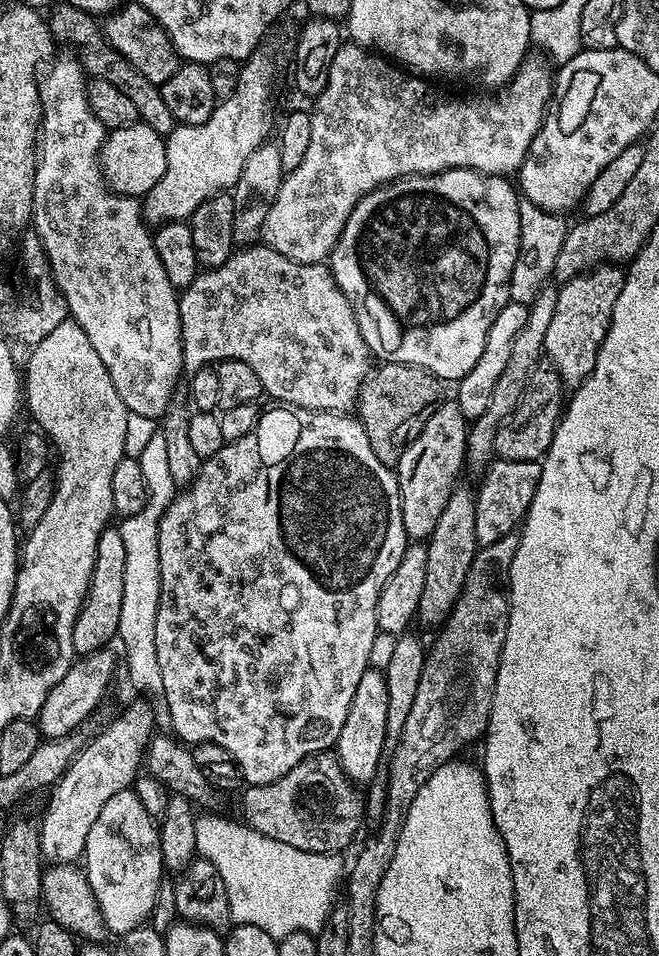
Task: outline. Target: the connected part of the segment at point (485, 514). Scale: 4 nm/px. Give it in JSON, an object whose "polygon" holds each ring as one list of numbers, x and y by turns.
{"polygon":[[493,459,479,477,480,488,475,489,476,509,474,510,474,534,477,545,493,544,506,534,517,531,524,523,534,490,538,490,540,460,514,462,513,460]]}

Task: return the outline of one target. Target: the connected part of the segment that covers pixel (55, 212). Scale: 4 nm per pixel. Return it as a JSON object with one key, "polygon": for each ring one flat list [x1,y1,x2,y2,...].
{"polygon":[[57,55,47,65,47,68,49,67,48,73,46,73,46,68,40,80,40,139,36,150,34,194,32,195,32,218,30,224,42,242,54,282,58,286,60,293,64,295,69,317,75,320,78,326,82,326,82,330,86,334,86,338,90,338,90,343,93,344,94,350,98,350,98,358,102,358,102,366,106,366,106,370,110,374,110,382,114,382,114,390,118,390,118,398,122,398,122,402,128,407,129,413,133,417,141,416,144,420,159,421,173,403,172,391,175,390,180,376,182,380,182,373,184,372,180,297,177,288,170,282,170,278,166,278,166,270,162,266,162,258,158,258,158,250,152,241,153,233,144,219,141,201,137,197,123,196,112,191,108,187,107,180,104,179,104,172,100,169,100,147,104,145,106,129,102,122,98,122,98,118,94,118,94,110,90,110,90,102,88,101,89,77,86,75,84,67,80,65,80,61,76,59,75,55,67,55]]}

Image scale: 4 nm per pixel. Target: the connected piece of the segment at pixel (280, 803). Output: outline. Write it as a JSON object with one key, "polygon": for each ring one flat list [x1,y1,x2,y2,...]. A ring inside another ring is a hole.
{"polygon":[[331,751,315,752,313,756,307,756,305,760,298,762,298,766,290,770,290,774,282,774,282,778,269,784,253,784,243,790,244,797,240,800,240,808,244,811,243,823,258,830,263,836,286,842,286,846,298,846,298,850,318,854,343,853,343,848,351,846,360,823,365,823,366,820,366,800,361,789,349,780,342,770,340,759]]}

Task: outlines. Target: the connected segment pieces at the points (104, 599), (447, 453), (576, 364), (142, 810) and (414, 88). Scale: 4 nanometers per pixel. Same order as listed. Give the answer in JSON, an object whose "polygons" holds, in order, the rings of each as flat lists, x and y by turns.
{"polygons":[[[109,526,102,530,94,554,94,570,90,574,90,586,74,622,74,650,77,654,96,652,111,645,117,639,118,613,122,610,122,589,126,575,126,550,119,527]],[[445,399,430,418,426,418,426,426,406,446,395,464,396,481,400,487,400,505,402,506,402,526,406,530,409,541,424,542,438,526,438,517,450,500,450,494,458,486,456,478,465,467,466,438,470,421,462,414,455,399]],[[601,264,600,267,575,276,573,280,563,281,559,285,554,302,554,318,546,333,544,356,555,368,565,389,575,390,594,370,598,350,608,333,614,302,622,294,626,272,615,264]],[[135,791,114,794,110,802,102,806,94,826,90,826,86,849,90,850,86,860,92,863,92,889,100,903,102,918,109,933,123,934,140,925,147,925,154,910,159,882,166,869,157,821,146,814,146,806,142,806]],[[341,43,338,54,334,54,334,62,330,62,330,78,326,90,322,90,322,94,315,97,316,108,311,109,310,147,306,150,306,158,302,158,301,164,294,171,287,173,284,181,280,184,278,198,274,198,274,206,270,206,270,214,266,214,262,233,263,243,267,247,278,250,278,254,282,254,299,264,318,264,331,257,332,248,338,242,354,206,358,206,358,202,366,194,370,194,375,188,388,184,391,180,399,180,401,176,425,176,435,172,445,172,451,168,469,168,475,172,482,172,486,176,507,177,509,174,515,173,526,158,526,150,530,150,530,142,534,142,534,138,540,133,540,127,544,124,544,113,549,107,554,87,553,69,543,59,540,59,541,61,532,59,524,60,512,79,493,95,497,95,493,100,459,100,456,96,443,96,442,93,435,92,428,85,431,83,427,79,397,66,393,61,367,48,361,48,359,44]]]}

